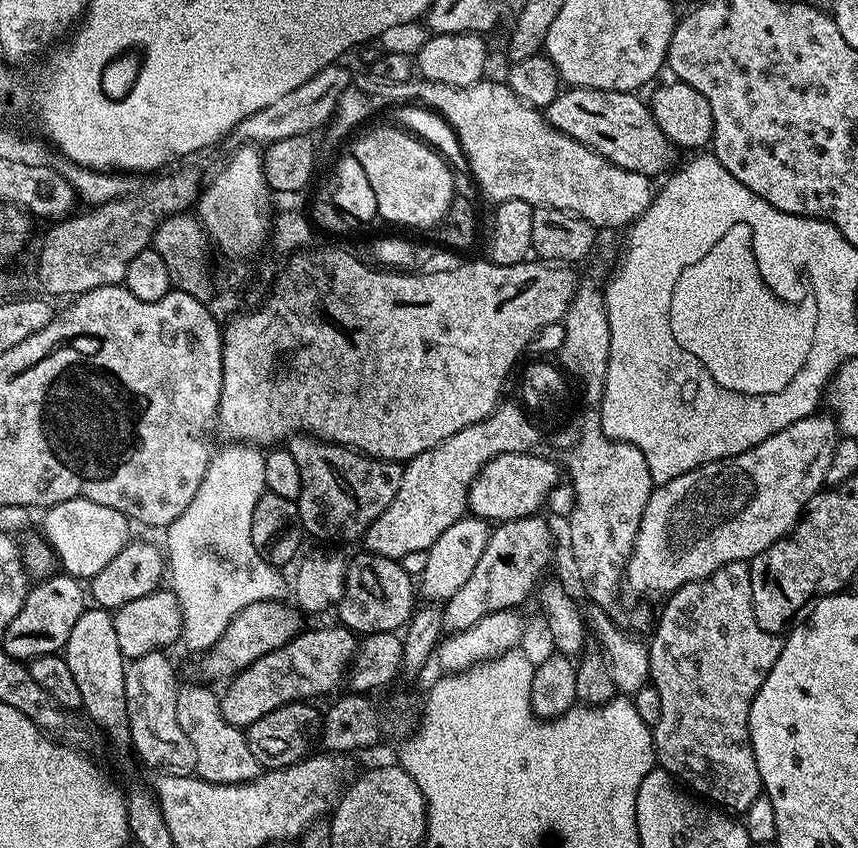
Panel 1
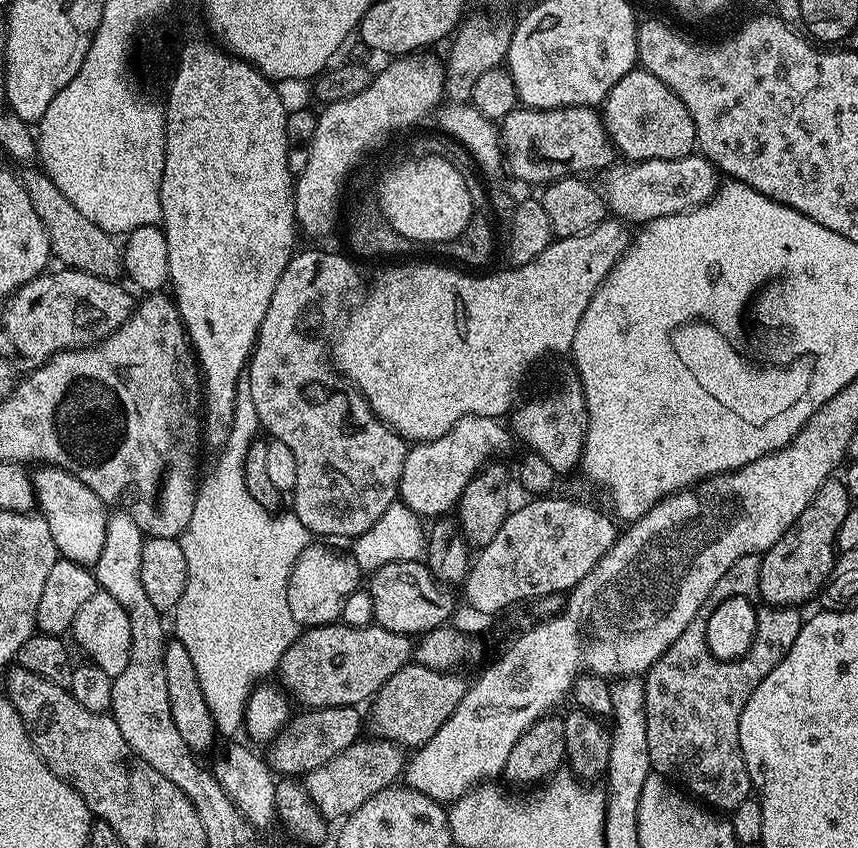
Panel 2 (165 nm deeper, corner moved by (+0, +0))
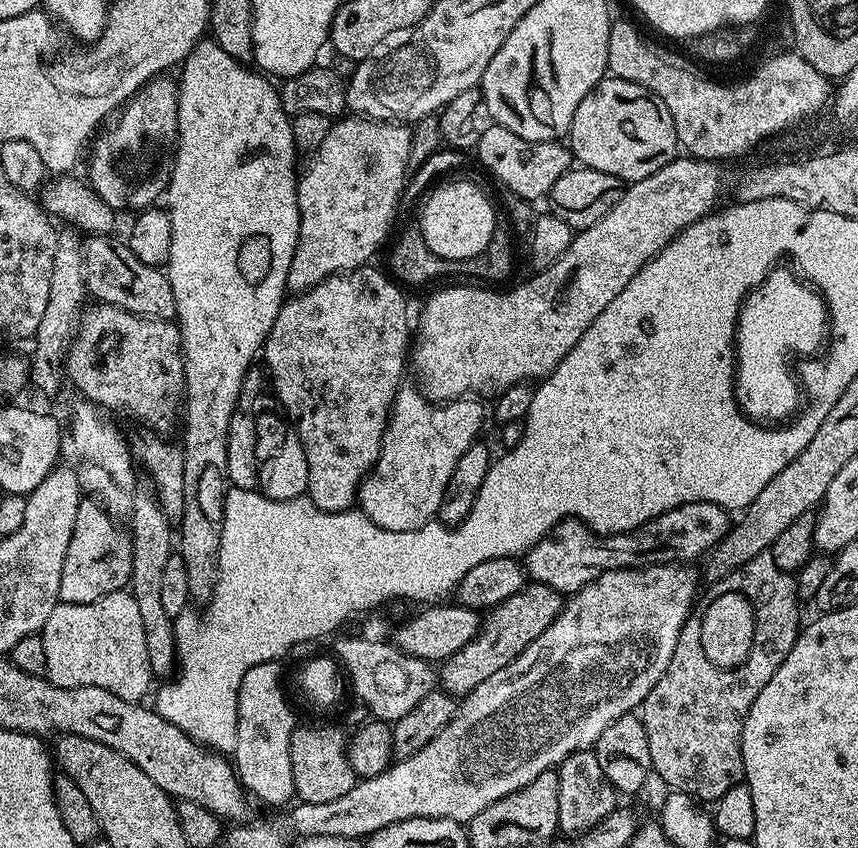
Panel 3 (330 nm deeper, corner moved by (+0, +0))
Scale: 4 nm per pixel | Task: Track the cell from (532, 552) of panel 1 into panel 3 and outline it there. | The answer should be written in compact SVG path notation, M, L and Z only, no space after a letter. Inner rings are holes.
M690 502L678 506L674 510L666 510L666 514L656 516L650 522L638 526L629 532L619 532L613 536L601 536L588 528L580 520L565 518L560 524L555 524L548 533L539 540L533 548L528 549L522 563L527 575L535 583L550 586L561 594L575 594L586 587L592 580L604 572L613 572L616 568L648 568L652 564L670 564L673 562L692 562L707 557L712 549L723 540L728 533L729 513L710 502Z

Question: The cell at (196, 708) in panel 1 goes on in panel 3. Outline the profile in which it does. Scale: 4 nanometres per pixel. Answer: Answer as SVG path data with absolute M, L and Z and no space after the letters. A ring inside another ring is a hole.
M144 490L137 491L130 523L132 523L130 591L134 602L138 602L138 610L142 614L142 630L146 630L146 654L150 654L150 670L153 677L168 678L177 671L178 657L174 617L166 614L166 609L162 606L162 566L174 554L174 528L164 516L164 511L160 509L155 495L148 493L147 496Z

